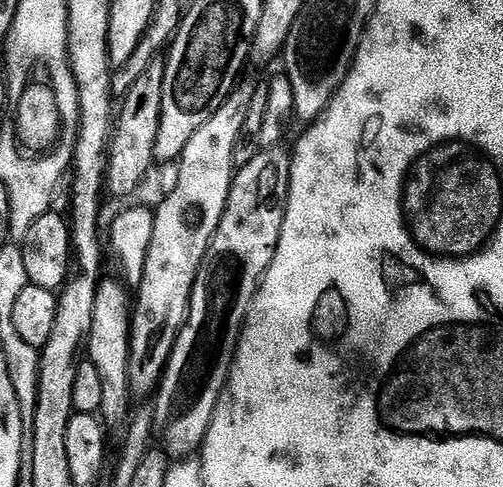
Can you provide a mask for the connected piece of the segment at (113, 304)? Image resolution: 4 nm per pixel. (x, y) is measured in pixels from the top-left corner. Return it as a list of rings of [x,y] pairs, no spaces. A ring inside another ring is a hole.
[[[102,279],[94,292],[95,308],[92,309],[92,325],[89,338],[84,347],[90,350],[88,361],[96,365],[100,382],[103,385],[103,398],[101,401],[101,418],[105,424],[123,423],[130,413],[128,397],[130,390],[130,303],[126,301],[127,288],[121,282],[113,283],[110,279]],[[114,339],[115,347],[110,347]]]

